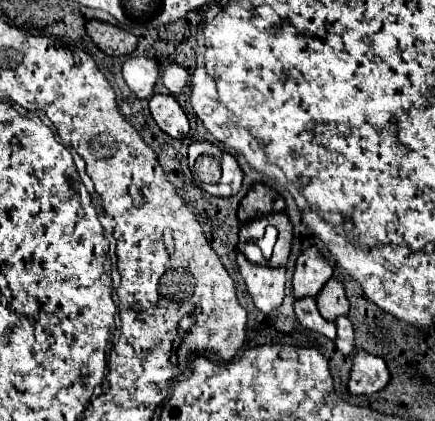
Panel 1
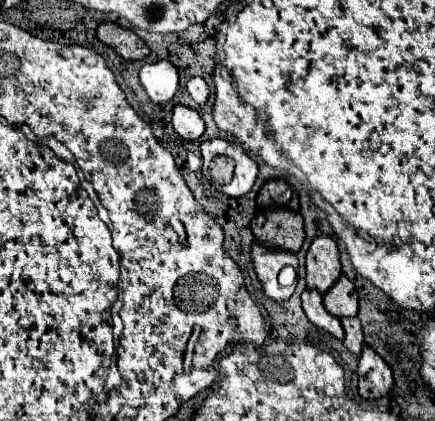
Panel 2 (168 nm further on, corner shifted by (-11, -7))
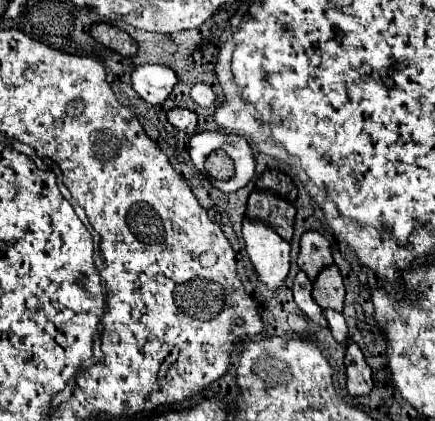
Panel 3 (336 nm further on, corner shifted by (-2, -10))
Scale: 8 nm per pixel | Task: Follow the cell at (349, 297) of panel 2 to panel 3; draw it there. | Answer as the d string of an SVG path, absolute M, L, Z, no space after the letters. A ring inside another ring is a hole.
M329 265L327 269L323 269L313 281L313 299L321 309L333 309L339 313L343 311L345 285L335 265Z

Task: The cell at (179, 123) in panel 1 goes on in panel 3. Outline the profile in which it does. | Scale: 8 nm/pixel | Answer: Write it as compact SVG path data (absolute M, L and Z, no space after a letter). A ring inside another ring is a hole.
M171 109L167 113L167 119L175 129L185 131L185 133L195 133L195 127L197 127L195 111L191 111L191 109Z

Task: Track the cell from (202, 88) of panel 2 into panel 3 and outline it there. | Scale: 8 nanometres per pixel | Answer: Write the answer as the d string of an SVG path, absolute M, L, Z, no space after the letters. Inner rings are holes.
M197 83L193 89L191 89L191 99L199 105L199 107L211 107L215 103L215 93L211 91L211 87L203 85L203 83Z

